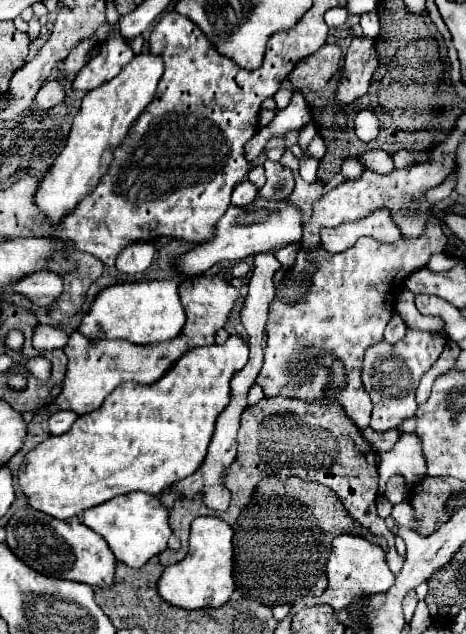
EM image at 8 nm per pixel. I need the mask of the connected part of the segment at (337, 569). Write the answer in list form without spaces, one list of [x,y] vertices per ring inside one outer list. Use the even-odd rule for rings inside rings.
[[[339,534],[331,542],[331,554],[327,560],[327,568],[329,568],[329,590],[325,590],[325,594],[321,596],[305,596],[299,602],[291,604],[293,612],[299,612],[301,608],[307,608],[313,604],[329,604],[335,610],[343,610],[351,604],[355,594],[387,592],[395,582],[395,574],[389,570],[385,562],[385,550],[357,534]]]

